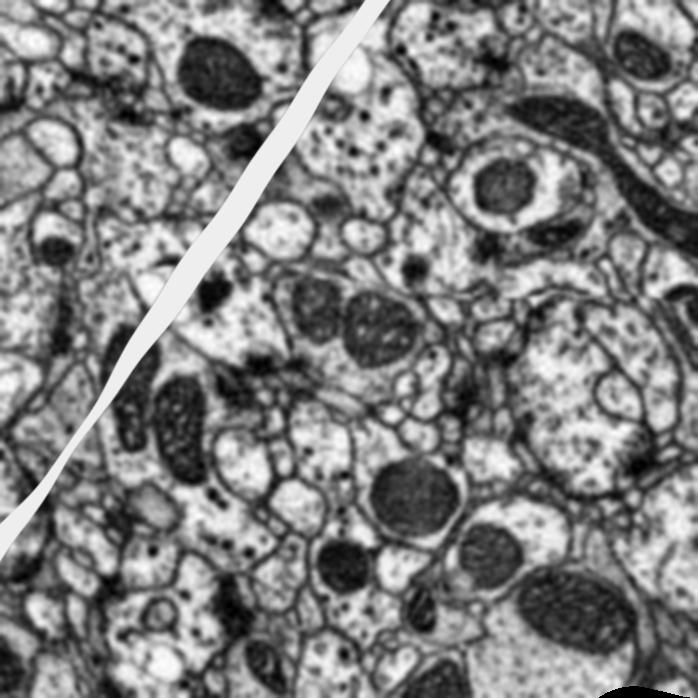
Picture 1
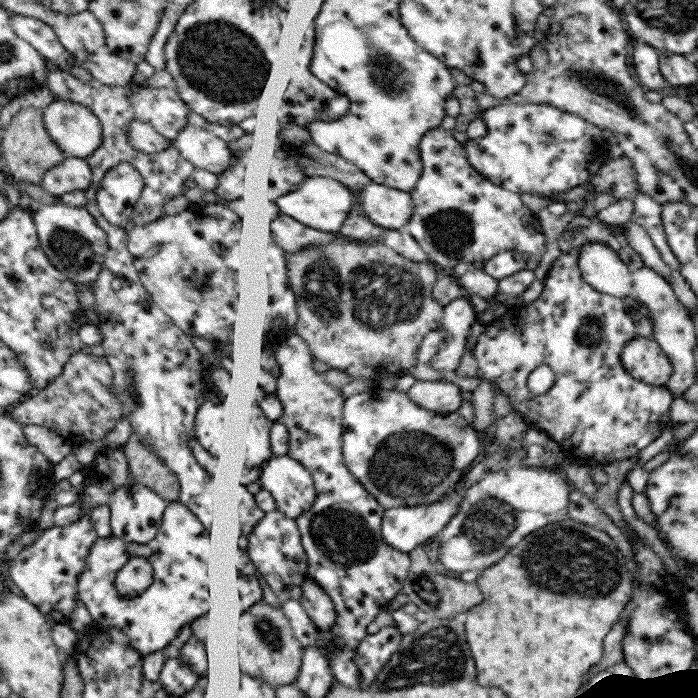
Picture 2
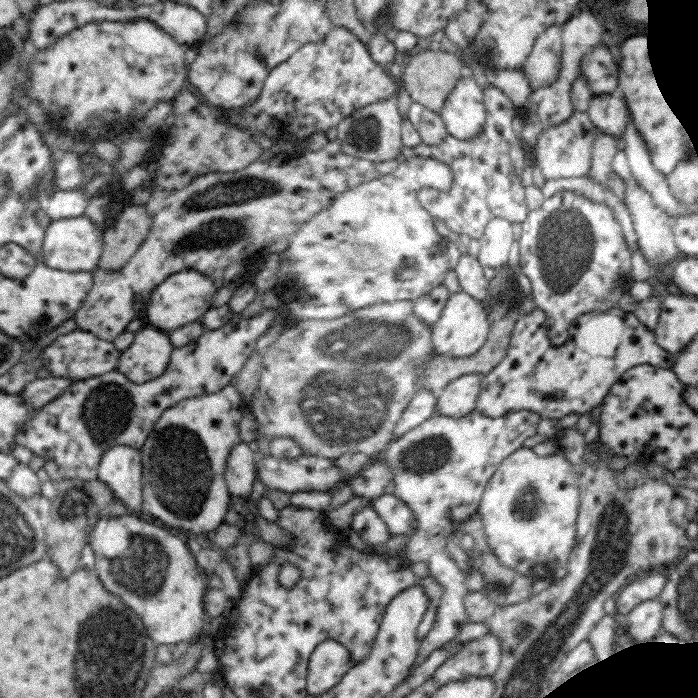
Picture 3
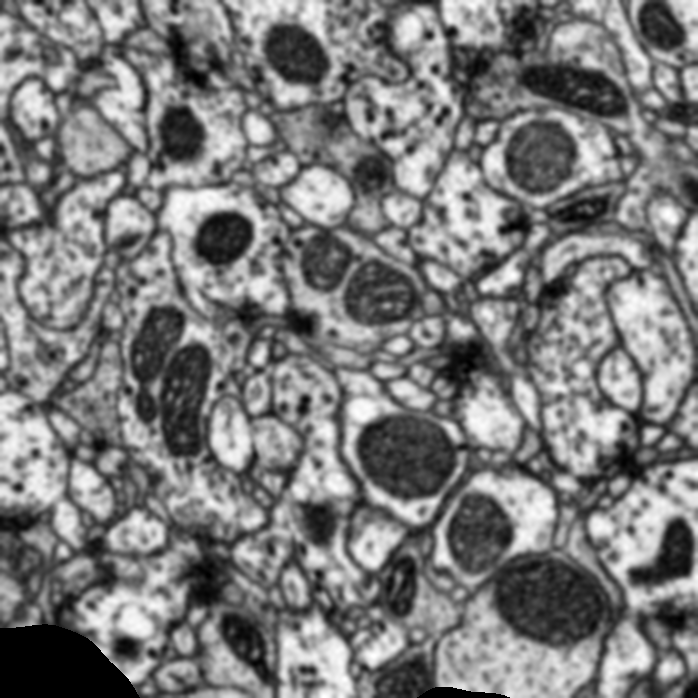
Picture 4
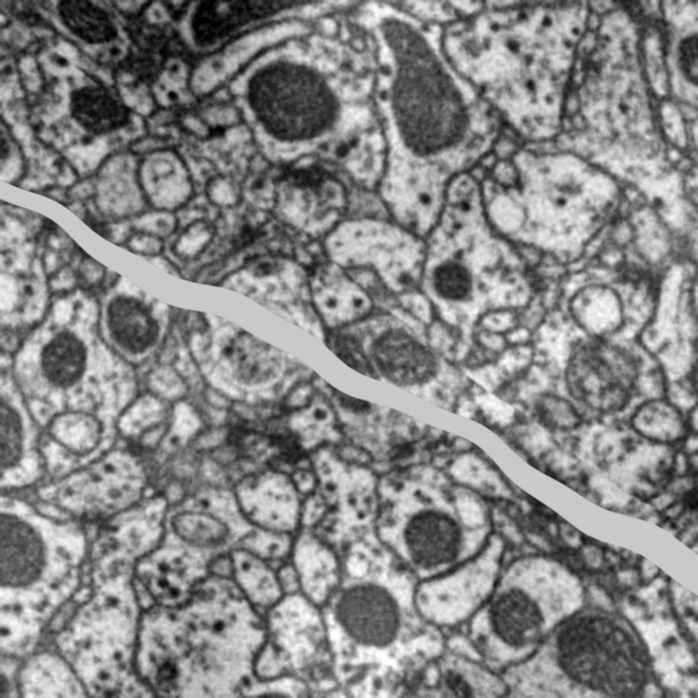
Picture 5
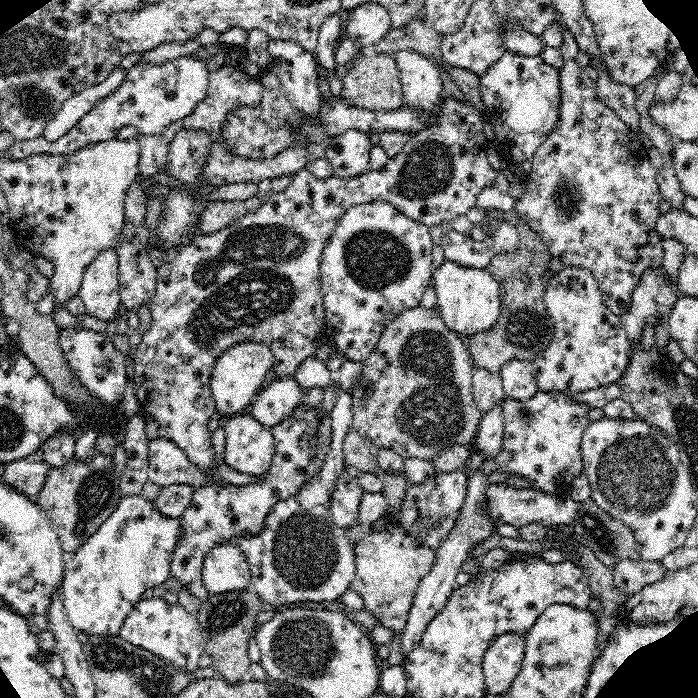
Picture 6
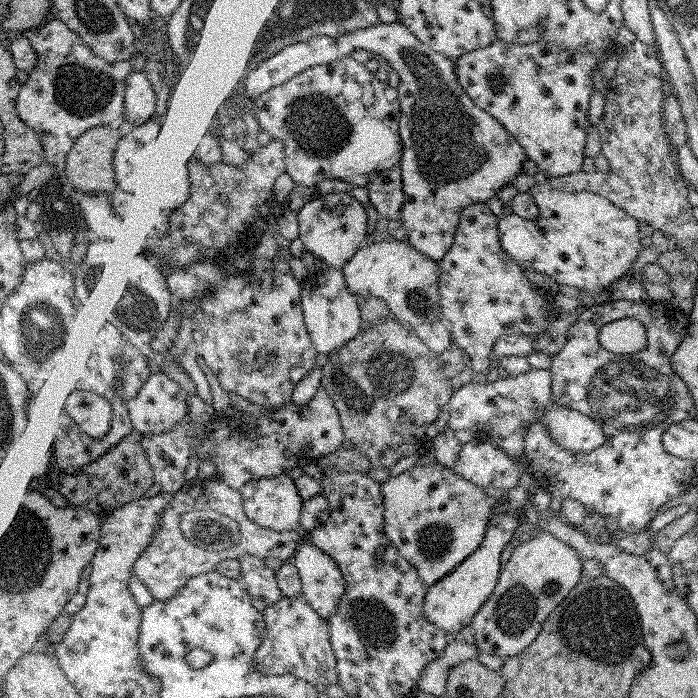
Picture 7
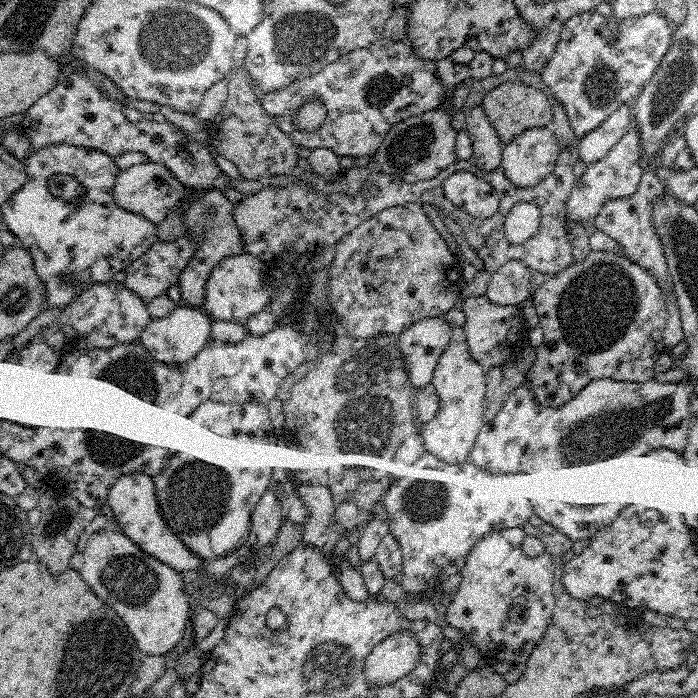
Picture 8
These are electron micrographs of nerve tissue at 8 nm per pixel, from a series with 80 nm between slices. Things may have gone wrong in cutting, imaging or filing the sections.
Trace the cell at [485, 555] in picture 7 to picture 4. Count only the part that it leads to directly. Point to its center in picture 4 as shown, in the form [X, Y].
[373, 540]

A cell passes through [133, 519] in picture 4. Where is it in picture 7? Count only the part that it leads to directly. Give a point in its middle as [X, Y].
[206, 525]

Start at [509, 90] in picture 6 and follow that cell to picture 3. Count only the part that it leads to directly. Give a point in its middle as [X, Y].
[565, 151]

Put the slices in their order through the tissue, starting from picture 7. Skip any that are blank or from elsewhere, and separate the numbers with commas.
7, 5, 8, 2, 3, 1, 4, 6

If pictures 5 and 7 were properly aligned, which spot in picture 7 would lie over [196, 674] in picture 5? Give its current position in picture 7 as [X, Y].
[194, 673]

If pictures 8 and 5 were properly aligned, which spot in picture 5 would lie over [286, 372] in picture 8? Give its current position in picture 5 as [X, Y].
[345, 452]

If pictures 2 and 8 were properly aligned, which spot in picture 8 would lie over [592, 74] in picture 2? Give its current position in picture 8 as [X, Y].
[583, 658]

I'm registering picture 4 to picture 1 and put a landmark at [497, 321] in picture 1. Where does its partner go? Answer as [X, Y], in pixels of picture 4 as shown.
[504, 295]

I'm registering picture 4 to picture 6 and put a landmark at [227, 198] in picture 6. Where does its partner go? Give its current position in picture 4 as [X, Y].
[102, 348]

